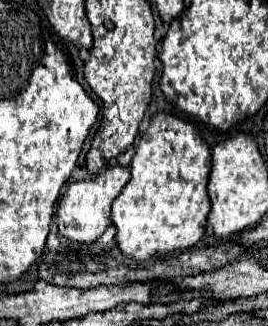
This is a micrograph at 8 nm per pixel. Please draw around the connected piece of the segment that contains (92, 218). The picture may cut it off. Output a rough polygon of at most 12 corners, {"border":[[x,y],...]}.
{"border":[[129,169],[75,181],[57,207],[59,235],[97,241]]}

